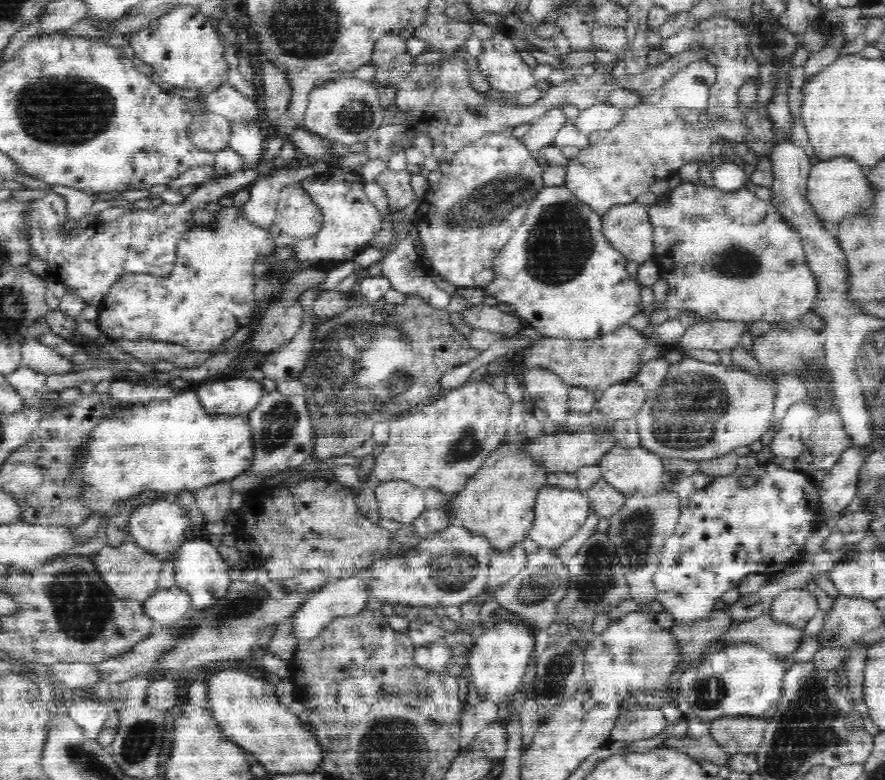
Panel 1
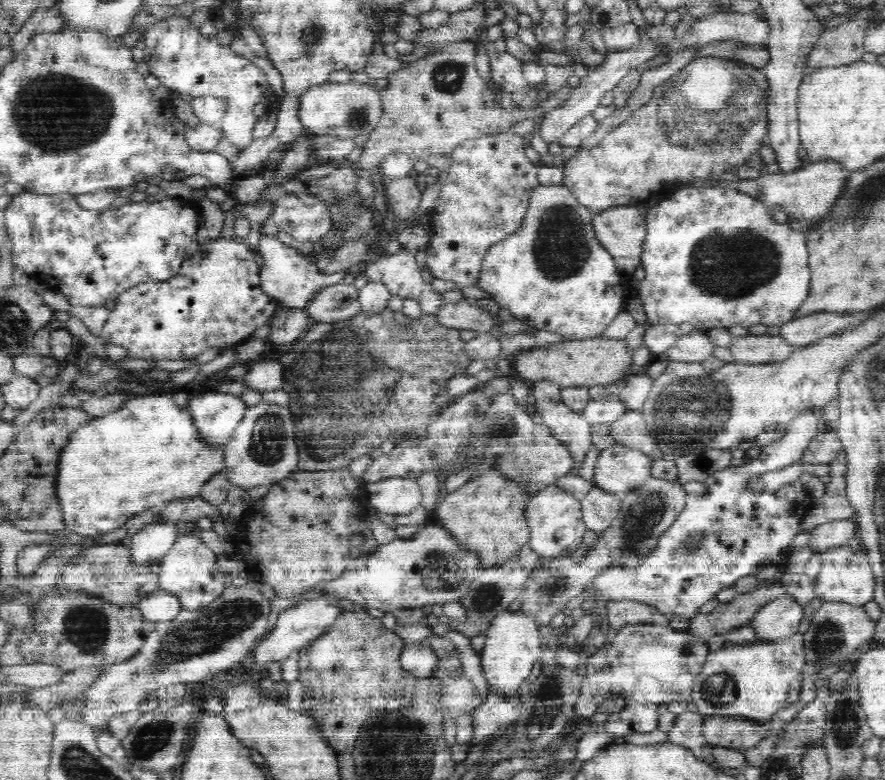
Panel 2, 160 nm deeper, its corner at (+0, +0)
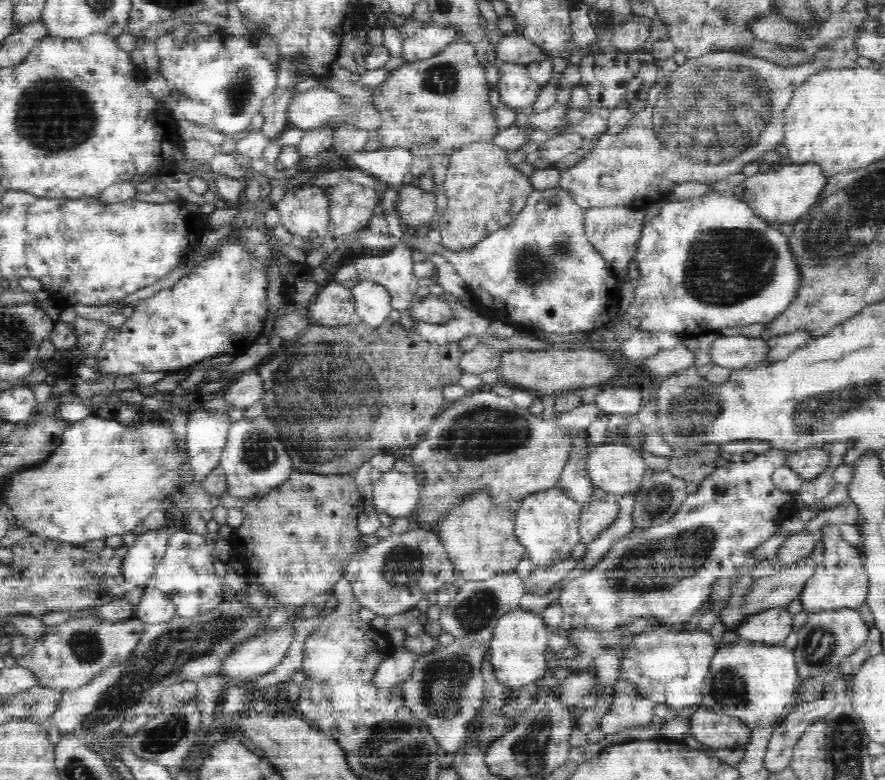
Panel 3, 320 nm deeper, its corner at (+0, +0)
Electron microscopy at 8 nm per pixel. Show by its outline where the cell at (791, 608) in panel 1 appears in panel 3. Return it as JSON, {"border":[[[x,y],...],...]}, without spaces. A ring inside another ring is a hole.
{"border":[[[788,605],[773,607],[753,614],[736,629],[740,639],[753,643],[782,645],[794,628],[794,614]]]}

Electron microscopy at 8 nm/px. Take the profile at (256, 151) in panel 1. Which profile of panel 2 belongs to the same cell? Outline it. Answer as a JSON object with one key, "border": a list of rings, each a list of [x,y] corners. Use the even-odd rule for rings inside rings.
{"border":[[[168,16],[152,23],[143,33],[144,59],[151,74],[174,94],[188,99],[200,96],[220,96],[228,101],[228,114],[219,125],[224,138],[240,150],[246,149],[256,139],[254,130],[259,120],[253,114],[256,104],[263,102],[269,94],[265,73],[229,46],[216,46],[210,36],[198,36],[198,40],[186,42],[186,20],[184,16]]]}

